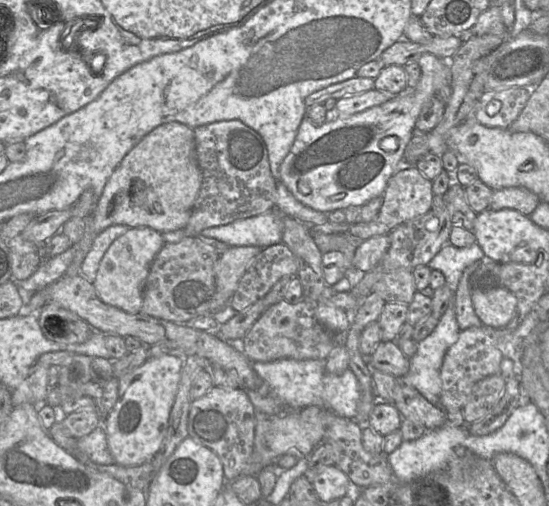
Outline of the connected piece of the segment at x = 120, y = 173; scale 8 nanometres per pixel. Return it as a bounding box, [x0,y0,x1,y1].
[63,121,202,277]

